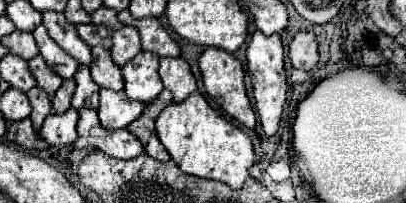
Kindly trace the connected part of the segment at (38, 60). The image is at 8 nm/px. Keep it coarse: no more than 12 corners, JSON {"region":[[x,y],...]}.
{"region":[[41,56],[29,60],[29,68],[49,96],[63,80]]}

